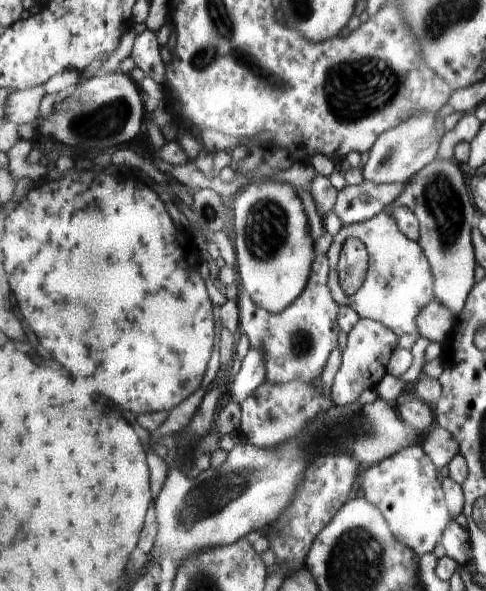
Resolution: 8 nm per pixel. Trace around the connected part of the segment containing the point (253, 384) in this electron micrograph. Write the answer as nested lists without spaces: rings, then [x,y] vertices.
[[[249,350],[241,362],[241,370],[229,384],[231,398],[241,406],[267,382],[267,356],[261,350]]]

